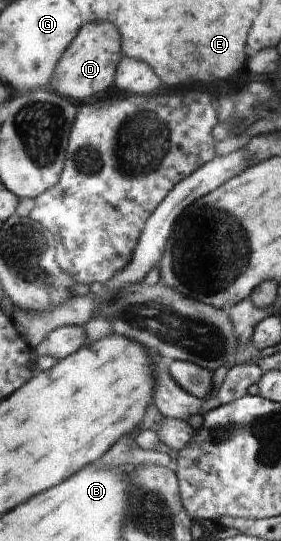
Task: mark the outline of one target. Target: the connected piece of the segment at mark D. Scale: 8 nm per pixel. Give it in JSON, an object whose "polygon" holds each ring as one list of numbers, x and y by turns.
{"polygon":[[89,23,85,25,85,31,77,35,77,43,65,51,65,59,61,59,61,67,57,67,57,75,53,75,53,83,49,87,57,91,59,95,65,95,67,99,83,101,89,99,107,87,113,85,115,69,121,59,121,39,119,31,113,23]]}

